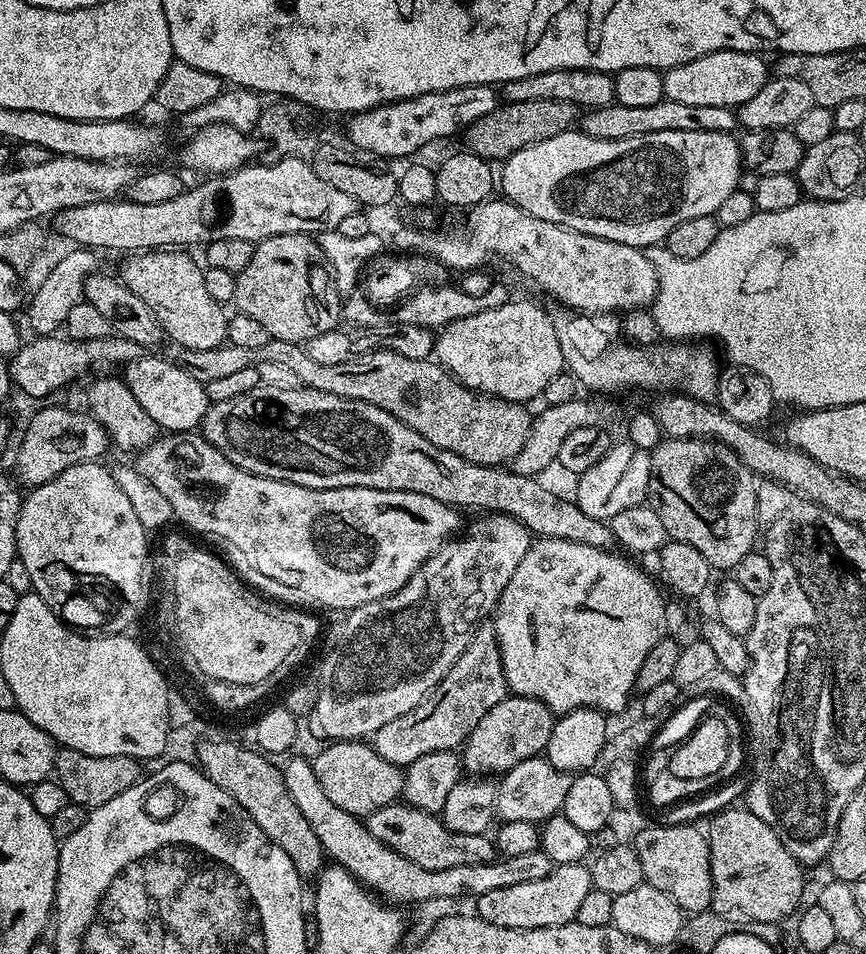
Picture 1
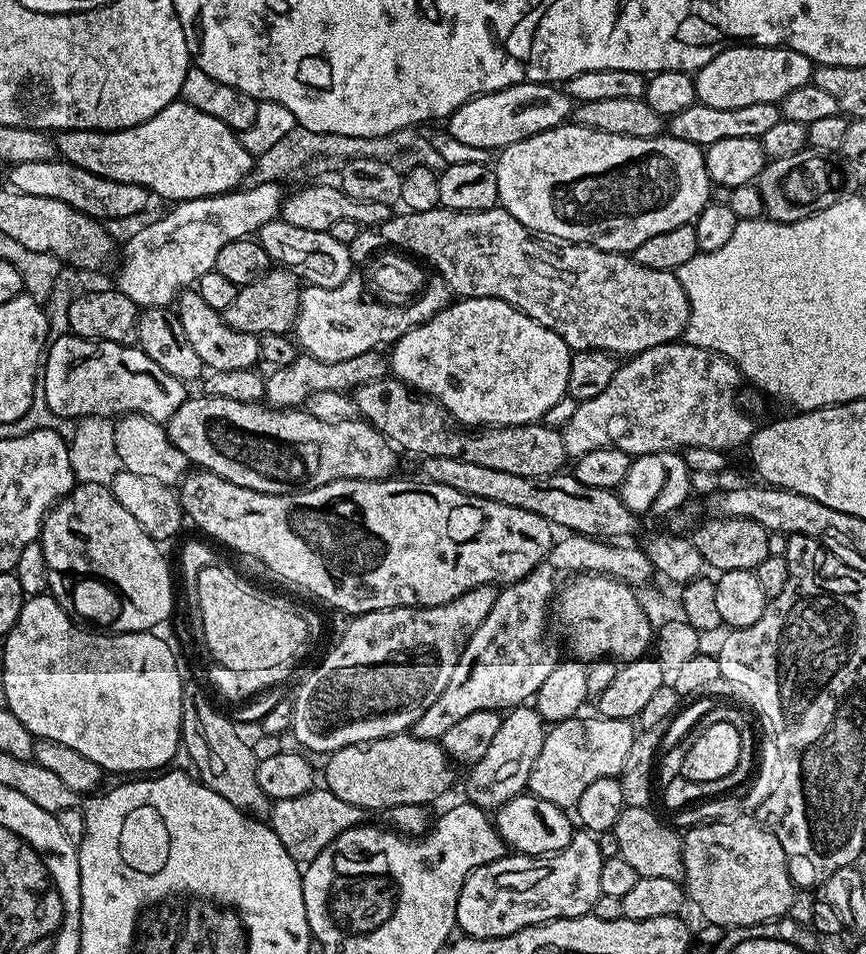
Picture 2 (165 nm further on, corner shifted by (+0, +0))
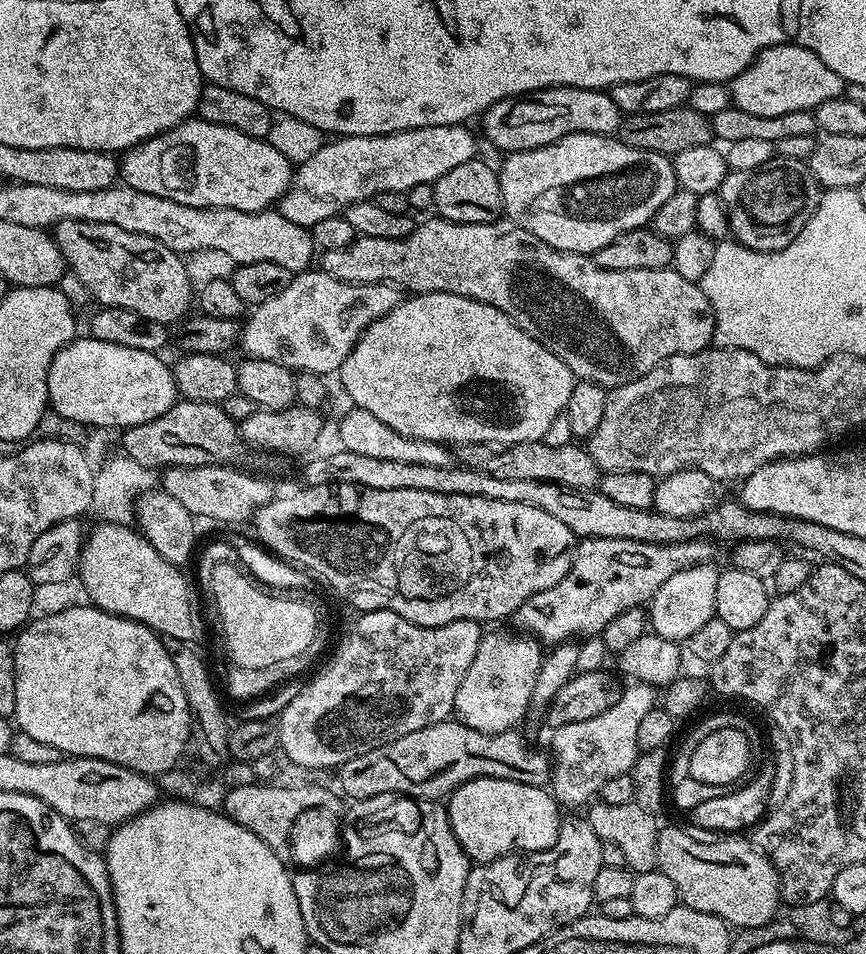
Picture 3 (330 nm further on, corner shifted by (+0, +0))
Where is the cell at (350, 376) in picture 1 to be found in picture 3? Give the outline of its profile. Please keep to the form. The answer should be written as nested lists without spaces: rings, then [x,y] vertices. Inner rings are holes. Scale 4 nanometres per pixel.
[[[543,440],[522,442],[521,444],[505,444],[503,446],[462,444],[455,449],[454,456],[463,467],[473,468],[475,472],[485,472],[494,478],[530,478],[534,482],[554,482],[578,490],[595,489],[602,477],[601,470],[594,462],[594,458],[589,454],[587,447],[580,445],[579,448],[578,444],[573,442],[566,446],[546,446]]]

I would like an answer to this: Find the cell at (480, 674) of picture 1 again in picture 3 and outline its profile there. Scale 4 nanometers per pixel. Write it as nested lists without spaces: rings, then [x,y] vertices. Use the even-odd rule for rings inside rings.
[[[622,538],[581,539],[570,574],[566,574],[558,586],[536,592],[518,606],[514,613],[514,621],[520,627],[517,629],[531,634],[544,646],[555,646],[573,638],[600,636],[618,614],[647,605],[670,574],[690,566],[713,563],[717,559],[715,547],[717,545],[708,538],[677,544],[651,544]]]

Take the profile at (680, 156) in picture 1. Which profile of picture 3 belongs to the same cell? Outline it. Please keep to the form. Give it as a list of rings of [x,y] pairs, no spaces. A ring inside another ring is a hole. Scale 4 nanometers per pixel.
[[[579,132],[578,134],[570,134],[566,138],[562,138],[557,144],[547,144],[541,148],[526,150],[525,152],[507,153],[503,159],[504,165],[499,165],[498,175],[507,219],[513,220],[518,226],[522,226],[526,230],[530,230],[530,234],[534,234],[534,238],[542,238],[542,242],[546,242],[552,248],[557,248],[559,252],[594,254],[598,250],[602,250],[602,246],[610,246],[610,242],[614,242],[614,238],[618,238],[618,234],[651,225],[654,214],[658,214],[661,206],[678,190],[674,166],[669,157],[657,152],[651,152],[650,150],[632,148],[624,143],[623,140],[610,136]]]

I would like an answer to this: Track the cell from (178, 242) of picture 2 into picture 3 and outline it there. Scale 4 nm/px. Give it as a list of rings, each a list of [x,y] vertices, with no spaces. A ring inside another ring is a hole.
[[[464,124],[450,126],[422,126],[414,130],[391,132],[385,136],[342,136],[325,142],[321,149],[308,161],[299,165],[292,173],[292,183],[278,201],[278,211],[294,226],[312,229],[314,222],[322,222],[322,218],[339,216],[344,209],[354,202],[371,200],[386,190],[411,193],[412,188],[420,188],[423,184],[435,185],[442,174],[450,174],[454,166],[462,166],[462,162],[477,159],[476,140],[472,137],[471,127]]]

